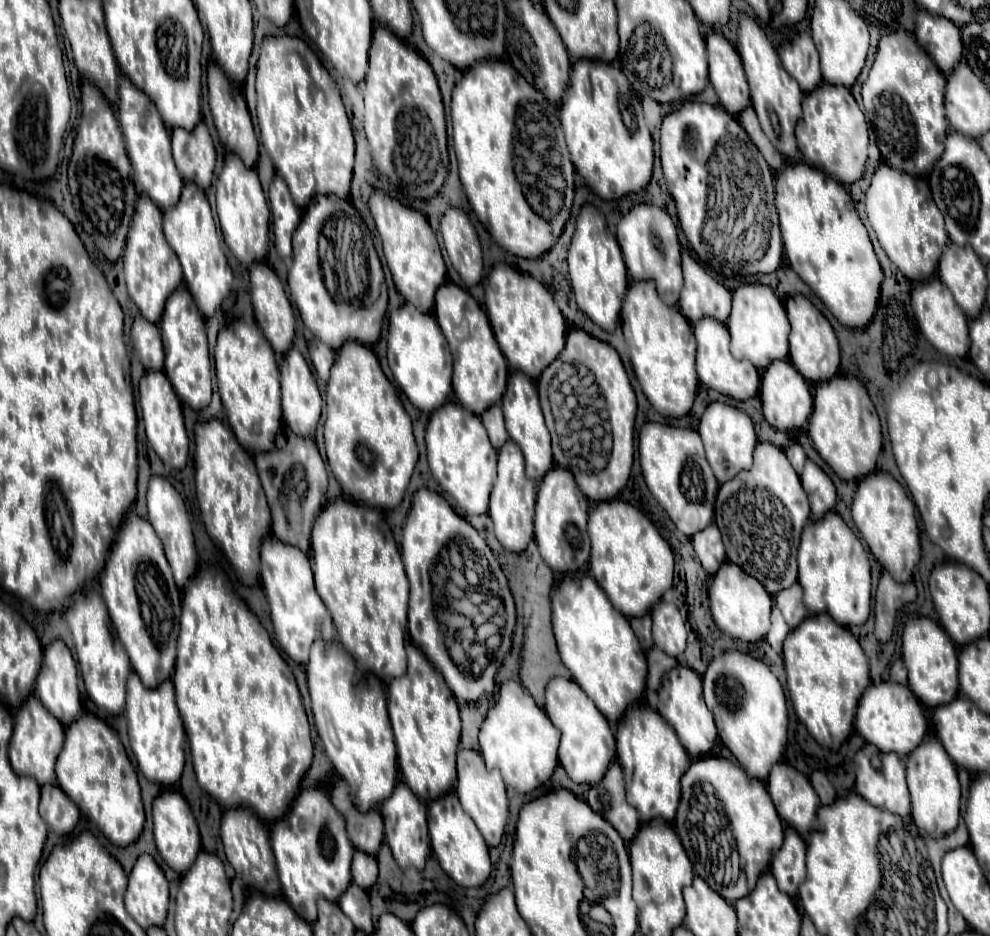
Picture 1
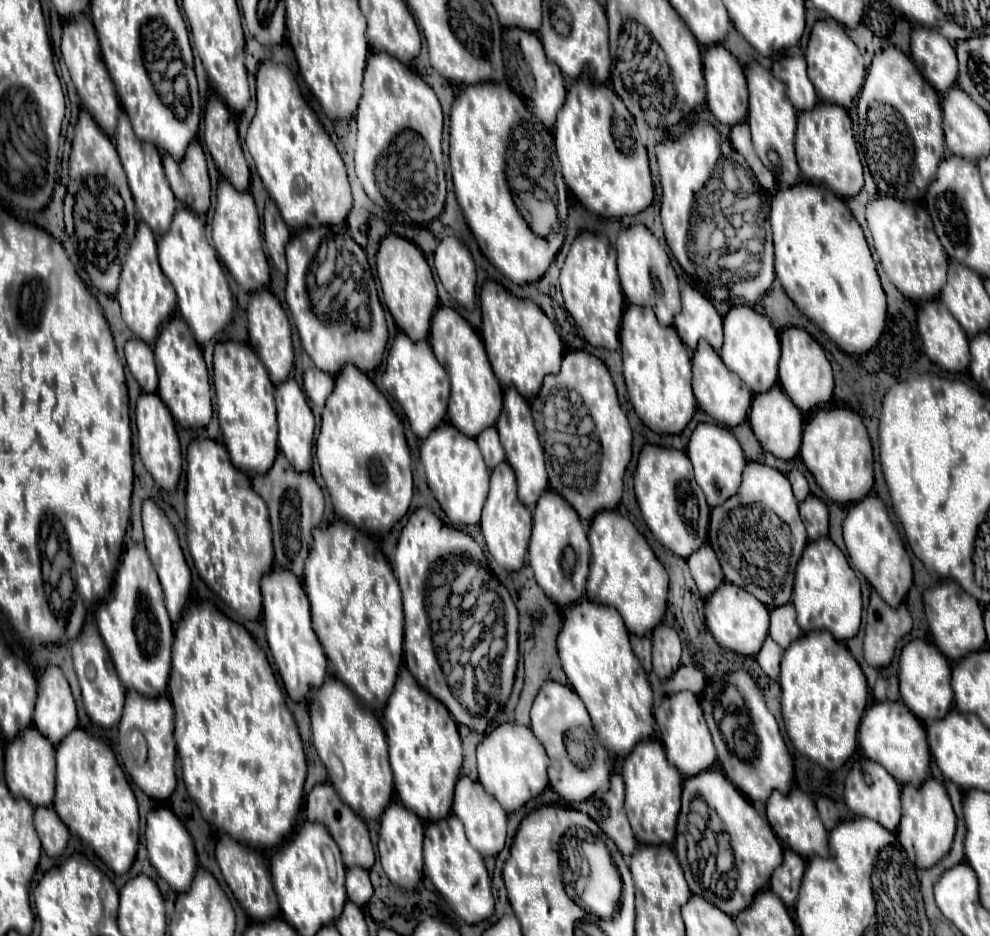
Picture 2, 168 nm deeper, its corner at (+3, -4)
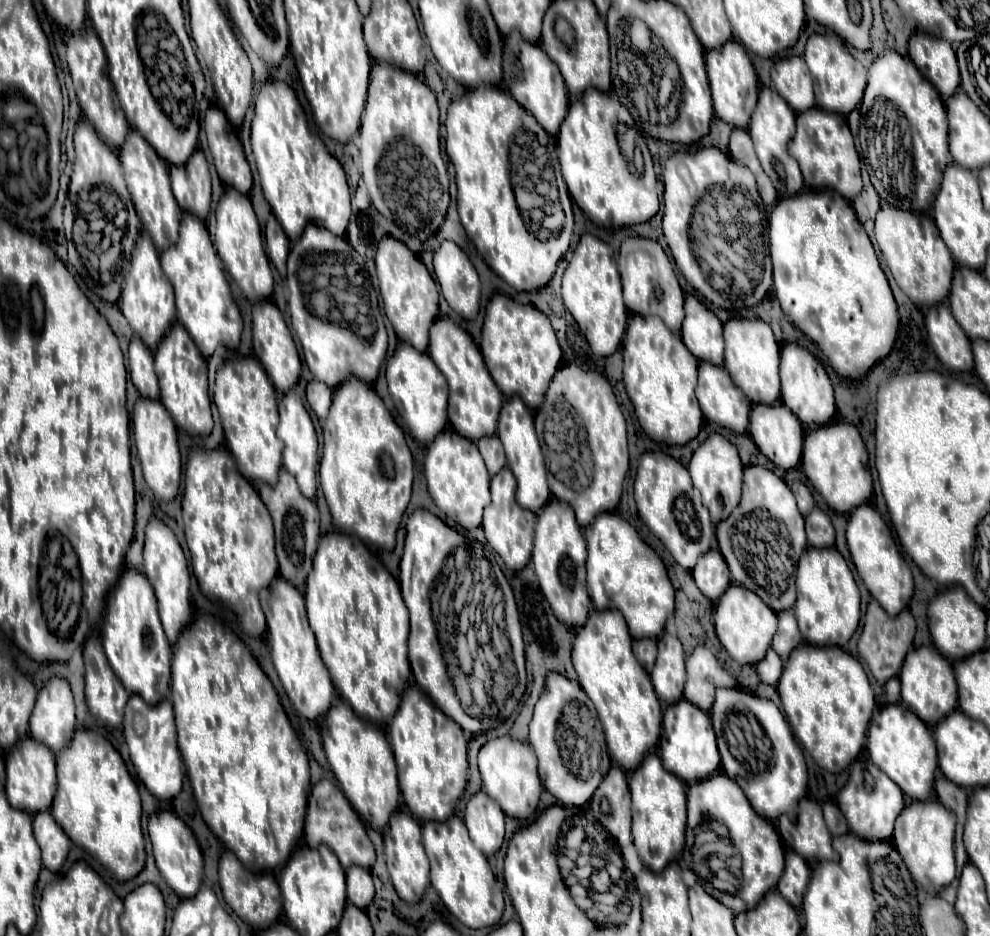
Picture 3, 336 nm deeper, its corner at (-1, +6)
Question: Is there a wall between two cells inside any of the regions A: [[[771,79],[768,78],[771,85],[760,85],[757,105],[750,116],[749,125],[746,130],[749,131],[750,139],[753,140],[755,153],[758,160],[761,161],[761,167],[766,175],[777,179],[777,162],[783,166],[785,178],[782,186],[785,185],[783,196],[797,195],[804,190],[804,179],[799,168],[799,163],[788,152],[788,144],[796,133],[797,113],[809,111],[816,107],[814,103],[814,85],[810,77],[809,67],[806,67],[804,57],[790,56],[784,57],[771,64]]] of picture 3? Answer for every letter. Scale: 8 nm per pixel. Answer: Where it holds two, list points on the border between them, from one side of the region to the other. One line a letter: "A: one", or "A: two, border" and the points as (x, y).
A: two, border (771, 85), (783, 99), (796, 113)

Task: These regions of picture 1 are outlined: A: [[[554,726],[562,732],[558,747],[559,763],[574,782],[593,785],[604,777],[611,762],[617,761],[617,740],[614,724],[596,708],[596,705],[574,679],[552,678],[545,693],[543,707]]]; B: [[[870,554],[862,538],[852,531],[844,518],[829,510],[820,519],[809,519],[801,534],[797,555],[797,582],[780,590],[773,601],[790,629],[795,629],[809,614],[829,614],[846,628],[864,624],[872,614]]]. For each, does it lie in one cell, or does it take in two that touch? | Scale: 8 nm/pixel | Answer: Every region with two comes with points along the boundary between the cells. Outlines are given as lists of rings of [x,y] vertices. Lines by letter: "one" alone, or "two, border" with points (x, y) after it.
A: one
B: two, border (797, 580), (803, 592), (803, 604), (810, 613)

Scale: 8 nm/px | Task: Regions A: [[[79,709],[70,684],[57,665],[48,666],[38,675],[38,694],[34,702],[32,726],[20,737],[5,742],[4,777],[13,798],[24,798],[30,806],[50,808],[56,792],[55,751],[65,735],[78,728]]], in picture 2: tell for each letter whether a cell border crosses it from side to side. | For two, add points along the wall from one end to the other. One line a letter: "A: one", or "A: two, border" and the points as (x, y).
A: two, border (32, 725), (51, 744), (56, 746)

